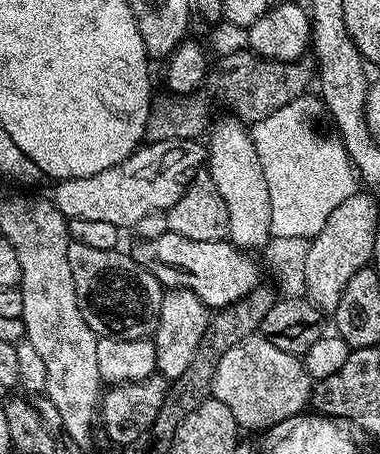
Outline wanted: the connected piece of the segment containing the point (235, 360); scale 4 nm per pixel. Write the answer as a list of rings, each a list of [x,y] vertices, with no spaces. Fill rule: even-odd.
[[[261,335],[240,339],[240,343],[228,347],[228,351],[224,351],[224,359],[216,363],[212,397],[232,411],[236,423],[243,430],[262,429],[265,425],[278,425],[281,421],[286,423],[297,418],[303,412],[301,409],[310,405],[311,392],[312,378],[306,371],[303,358],[288,351],[280,351],[276,343]]]

